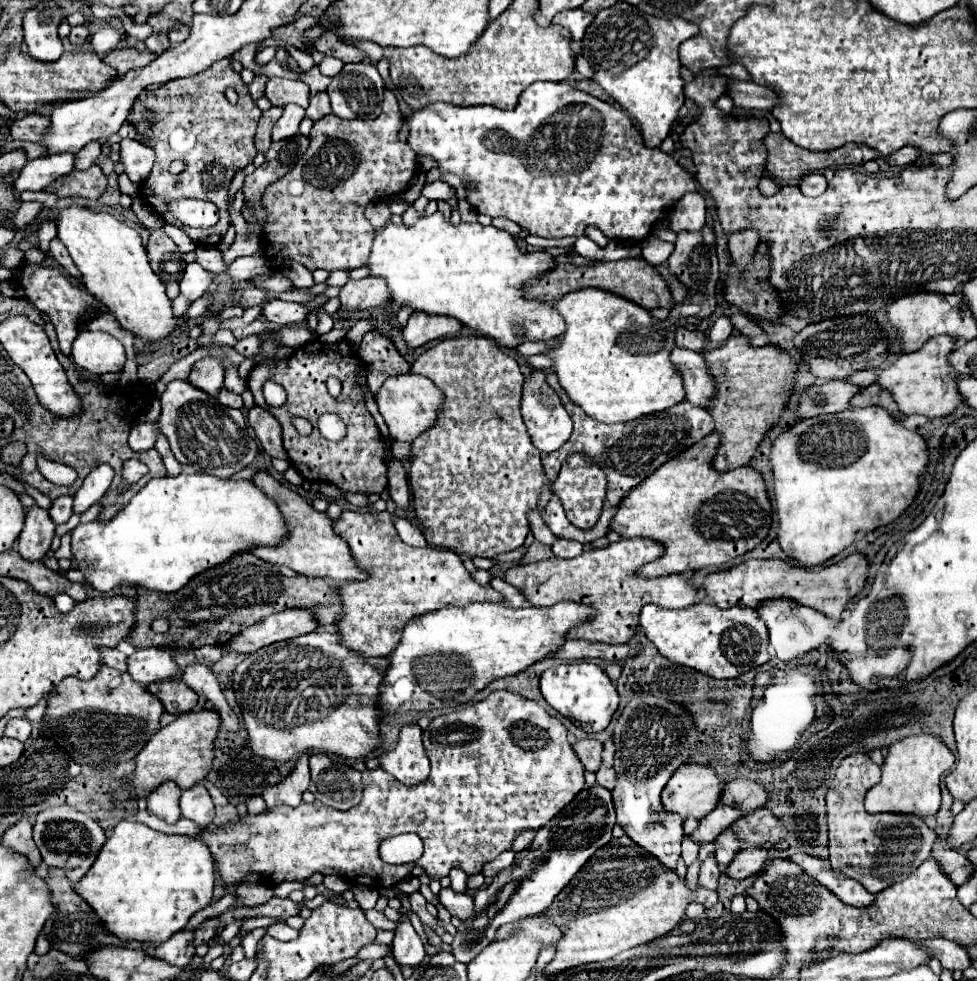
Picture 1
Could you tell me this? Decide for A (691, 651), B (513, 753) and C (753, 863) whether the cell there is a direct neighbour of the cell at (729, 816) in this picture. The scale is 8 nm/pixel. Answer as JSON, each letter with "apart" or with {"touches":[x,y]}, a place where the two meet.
{"A":"apart","B":"apart","C":"apart"}

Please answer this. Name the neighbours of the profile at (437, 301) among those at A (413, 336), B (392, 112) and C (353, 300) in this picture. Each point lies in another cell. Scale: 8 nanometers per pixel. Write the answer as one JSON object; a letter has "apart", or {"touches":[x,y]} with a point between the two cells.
{"A":{"touches":[441,314]},"B":{"touches":[371,248]},"C":{"touches":[385,286]}}

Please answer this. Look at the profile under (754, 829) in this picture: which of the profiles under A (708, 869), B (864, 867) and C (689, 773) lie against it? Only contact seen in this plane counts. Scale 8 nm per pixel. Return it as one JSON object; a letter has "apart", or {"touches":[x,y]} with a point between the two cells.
{"A":"apart","B":"apart","C":"apart"}

